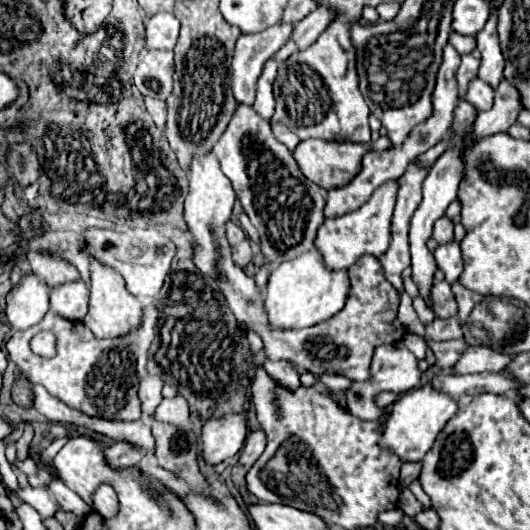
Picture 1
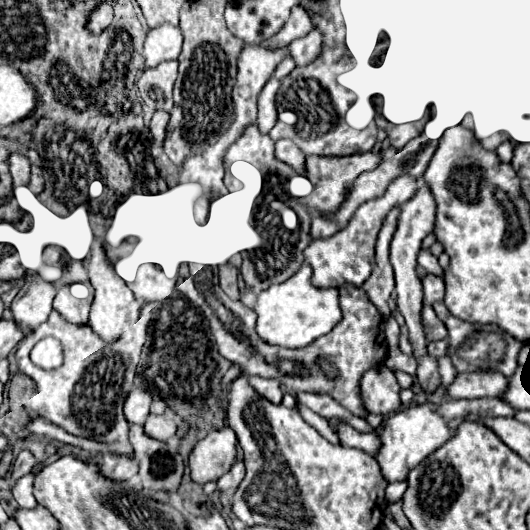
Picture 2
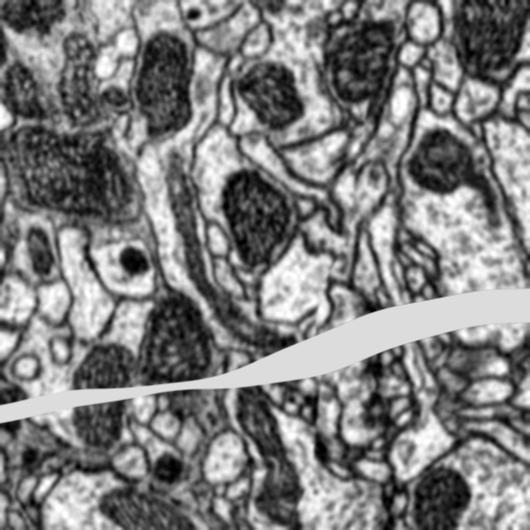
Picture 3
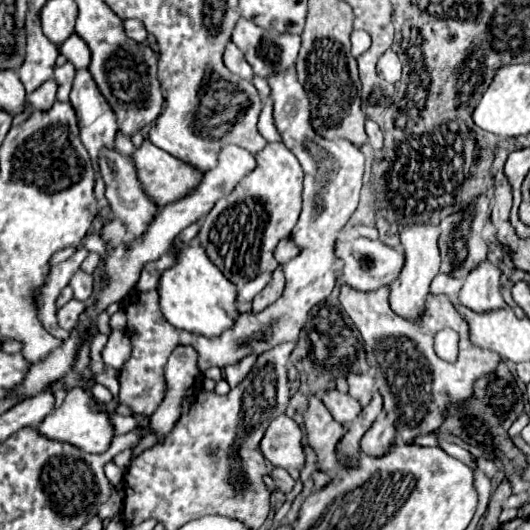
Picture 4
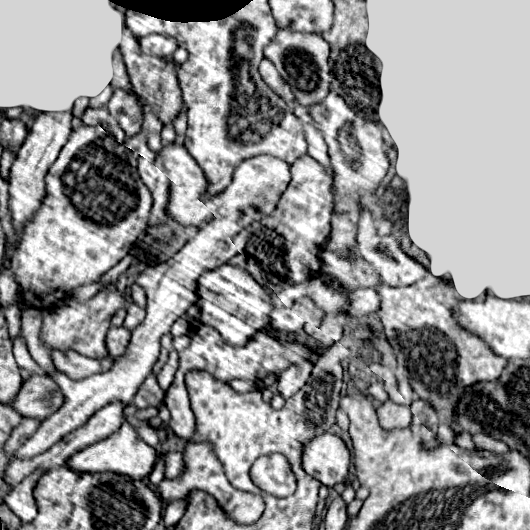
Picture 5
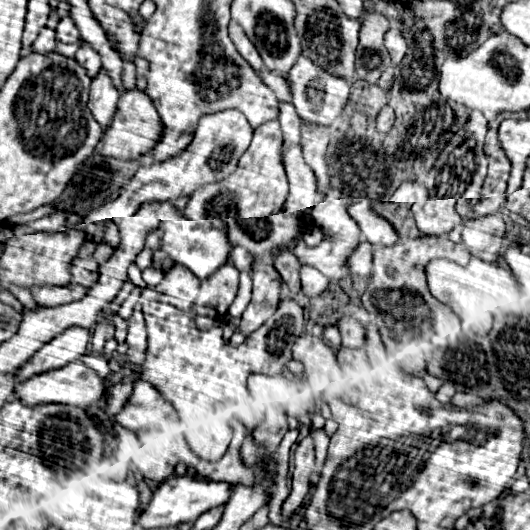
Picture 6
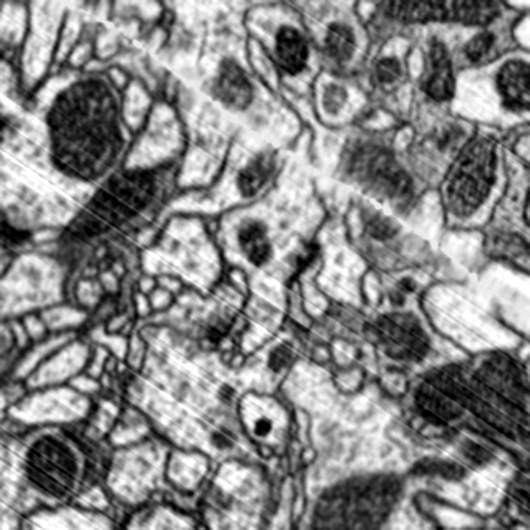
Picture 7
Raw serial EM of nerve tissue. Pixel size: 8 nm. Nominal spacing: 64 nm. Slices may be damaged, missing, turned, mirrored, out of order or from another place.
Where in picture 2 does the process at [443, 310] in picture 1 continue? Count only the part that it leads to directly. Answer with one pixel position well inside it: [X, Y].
[436, 330]

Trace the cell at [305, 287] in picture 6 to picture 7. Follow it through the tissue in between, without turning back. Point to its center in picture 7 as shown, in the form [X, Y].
[317, 303]

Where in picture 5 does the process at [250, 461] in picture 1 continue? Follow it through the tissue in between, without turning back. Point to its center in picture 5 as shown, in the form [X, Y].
[335, 521]

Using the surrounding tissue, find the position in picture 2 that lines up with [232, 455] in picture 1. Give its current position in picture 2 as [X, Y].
[212, 477]

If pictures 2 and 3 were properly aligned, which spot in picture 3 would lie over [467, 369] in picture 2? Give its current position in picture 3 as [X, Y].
[460, 381]

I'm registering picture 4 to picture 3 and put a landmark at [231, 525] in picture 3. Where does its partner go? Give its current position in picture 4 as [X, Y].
[287, 512]

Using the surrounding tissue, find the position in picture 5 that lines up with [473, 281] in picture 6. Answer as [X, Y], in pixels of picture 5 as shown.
[492, 313]

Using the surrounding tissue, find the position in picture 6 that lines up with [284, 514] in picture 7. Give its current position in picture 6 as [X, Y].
[304, 482]

